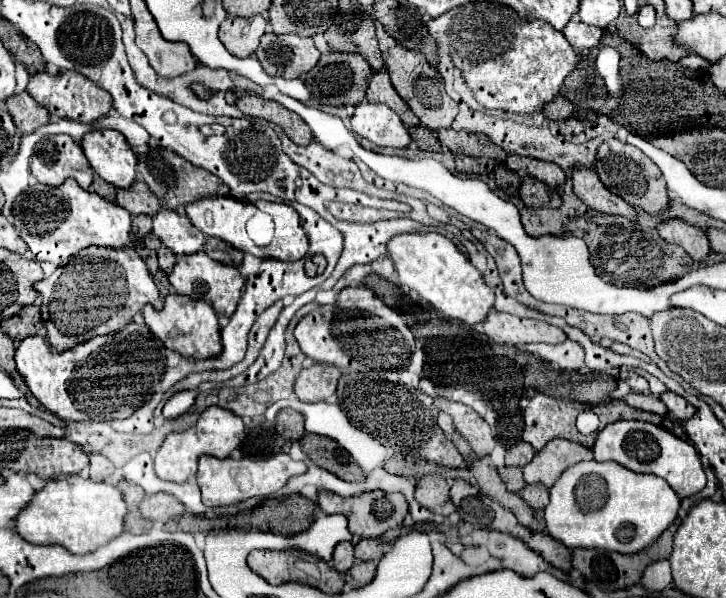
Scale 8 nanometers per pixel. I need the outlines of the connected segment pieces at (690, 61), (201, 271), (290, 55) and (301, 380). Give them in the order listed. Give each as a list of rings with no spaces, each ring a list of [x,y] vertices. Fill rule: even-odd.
[[[690,54],[689,56],[685,56],[678,61],[681,66],[685,68],[691,68],[692,70],[703,70],[710,66],[710,63],[696,54]]]
[[[205,252],[177,256],[177,264],[169,274],[169,282],[177,294],[187,294],[195,300],[205,300],[215,308],[217,314],[223,314],[223,316],[231,316],[231,312],[237,308],[237,302],[241,298],[241,290],[245,284],[241,272],[235,266],[217,262],[209,258]]]
[[[269,32],[257,48],[257,58],[269,76],[299,78],[317,64],[319,56],[313,38],[301,38],[297,34]]]
[[[313,364],[307,370],[301,370],[301,374],[295,380],[295,394],[303,402],[321,402],[335,394],[337,380],[341,372],[335,366],[325,364]]]

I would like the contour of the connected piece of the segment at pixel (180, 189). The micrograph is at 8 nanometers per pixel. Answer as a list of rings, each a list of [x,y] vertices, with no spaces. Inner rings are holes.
[[[149,148],[145,154],[137,154],[137,172],[145,180],[145,184],[151,188],[151,192],[161,200],[163,206],[177,210],[179,206],[185,206],[197,198],[211,196],[219,192],[219,180],[211,172],[193,166],[185,158],[177,156],[175,152],[169,152],[165,148]]]

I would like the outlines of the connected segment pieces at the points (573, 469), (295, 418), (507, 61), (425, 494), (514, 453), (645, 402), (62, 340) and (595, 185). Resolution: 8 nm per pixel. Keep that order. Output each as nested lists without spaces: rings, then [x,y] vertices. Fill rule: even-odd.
[[[577,462],[569,466],[549,490],[551,502],[545,506],[547,534],[569,548],[601,548],[621,554],[635,554],[653,544],[677,518],[679,496],[653,474],[633,472],[617,462]]]
[[[285,408],[277,414],[275,418],[275,430],[287,430],[287,438],[299,440],[305,430],[303,430],[303,416],[291,408]]]
[[[481,2],[453,8],[451,12],[445,12],[445,16],[429,20],[427,30],[437,40],[437,44],[445,46],[451,52],[453,64],[461,70],[475,100],[489,110],[505,110],[515,114],[543,112],[543,106],[557,96],[563,80],[585,58],[585,54],[577,56],[565,36],[559,30],[551,28],[551,24],[547,24],[545,20],[521,20],[517,12],[513,12],[513,8],[503,4]]]
[[[439,474],[423,476],[417,482],[415,500],[425,508],[429,508],[431,512],[437,512],[443,516],[449,516],[451,512],[455,512],[453,502],[449,500],[449,482]]]
[[[517,442],[515,446],[511,446],[505,454],[505,464],[509,466],[525,466],[531,458],[533,458],[535,450],[531,444],[527,442]]]
[[[629,392],[625,396],[625,402],[629,402],[633,408],[647,410],[647,406],[657,406],[657,396],[653,394],[639,394],[639,392]]]
[[[129,246],[83,248],[69,264],[59,266],[33,288],[43,298],[41,316],[47,326],[47,340],[57,352],[73,348],[93,336],[121,330],[145,304],[153,304],[157,310],[163,308],[163,300],[159,298],[159,290],[145,262]]]
[[[579,166],[579,168],[573,168],[571,172],[573,172],[571,174],[573,192],[585,204],[589,204],[589,208],[599,210],[599,212],[619,214],[619,216],[625,216],[627,220],[635,220],[635,208],[627,204],[623,198],[619,198],[617,194],[609,192],[593,168]]]

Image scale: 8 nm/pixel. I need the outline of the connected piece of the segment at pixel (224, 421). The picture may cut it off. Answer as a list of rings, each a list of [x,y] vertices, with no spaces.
[[[207,406],[197,422],[183,430],[183,432],[171,432],[163,446],[159,448],[159,452],[155,454],[155,472],[157,476],[161,476],[163,480],[171,480],[171,482],[187,482],[191,476],[195,476],[197,472],[197,458],[201,454],[211,454],[217,458],[225,458],[229,456],[245,438],[245,424],[241,418],[237,418],[237,414],[227,412],[221,406]]]

